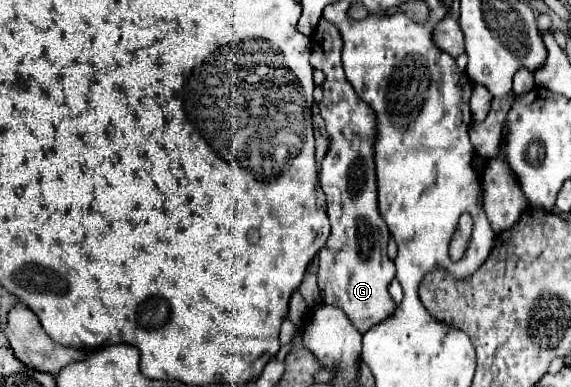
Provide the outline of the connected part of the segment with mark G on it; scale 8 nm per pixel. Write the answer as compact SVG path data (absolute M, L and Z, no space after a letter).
M322 17L312 33L310 63L326 77L320 113L330 135L330 149L322 161L320 185L326 195L332 233L318 253L318 287L324 303L342 309L352 325L360 333L366 333L370 327L384 321L396 307L388 295L388 285L394 279L396 269L386 255L390 231L378 209L376 165L372 153L372 141L376 141L376 117L372 117L372 109L368 109L368 105L356 97L352 85L348 85L342 71L340 51L342 37L338 29Z

